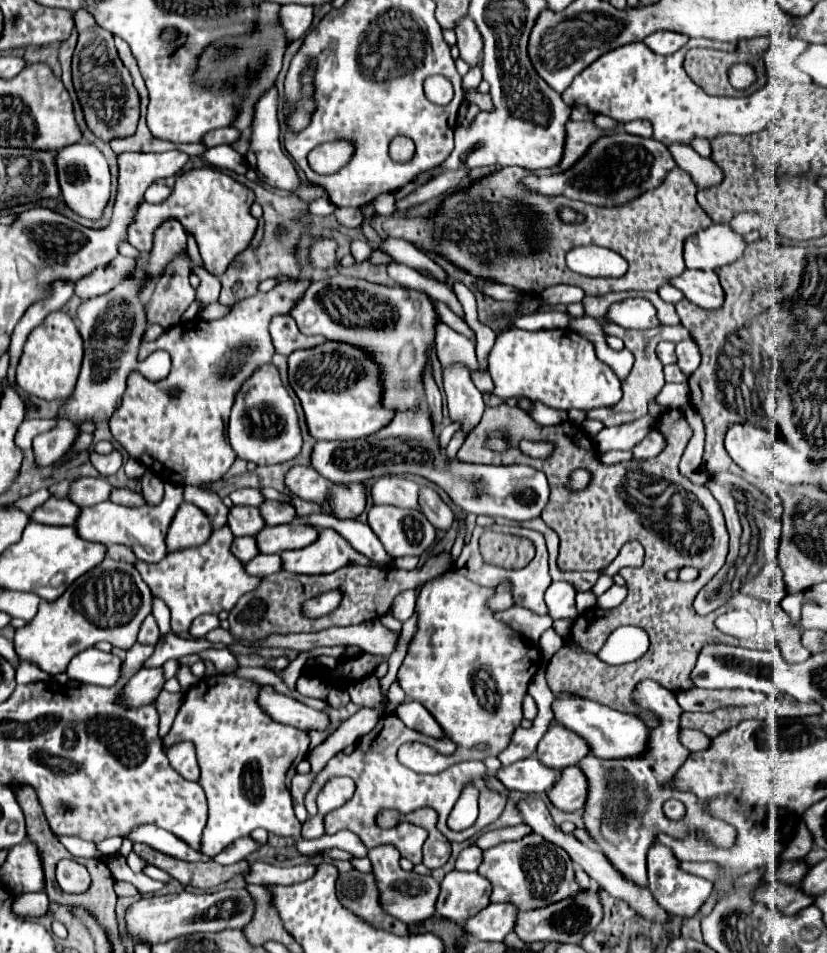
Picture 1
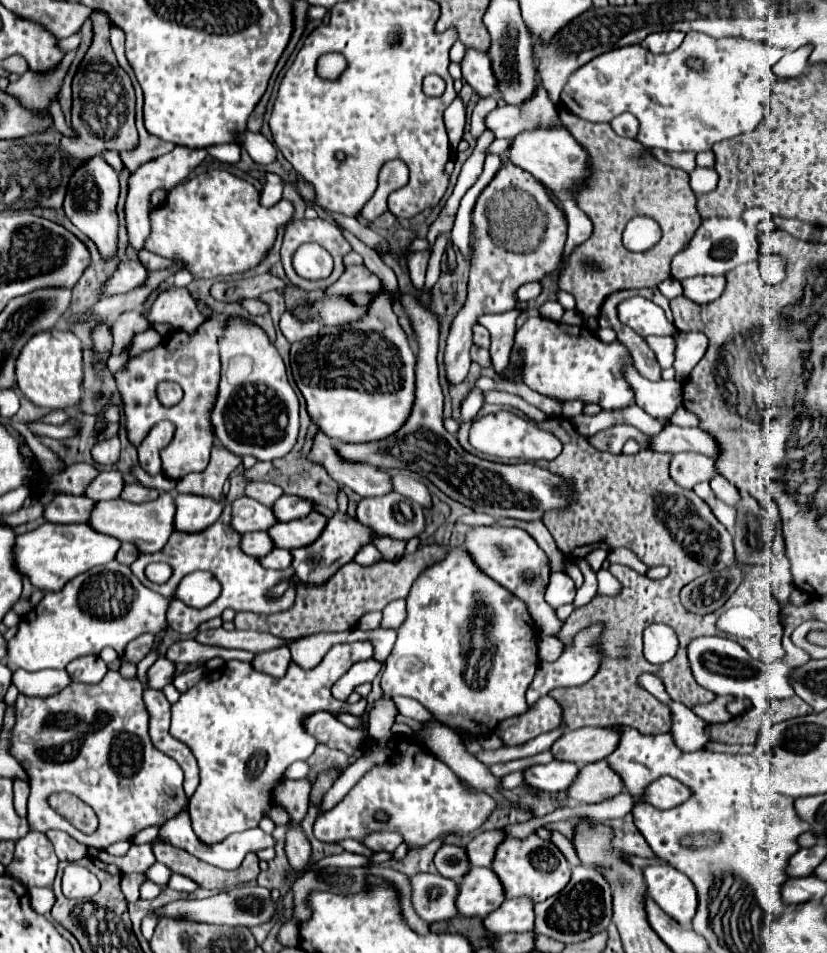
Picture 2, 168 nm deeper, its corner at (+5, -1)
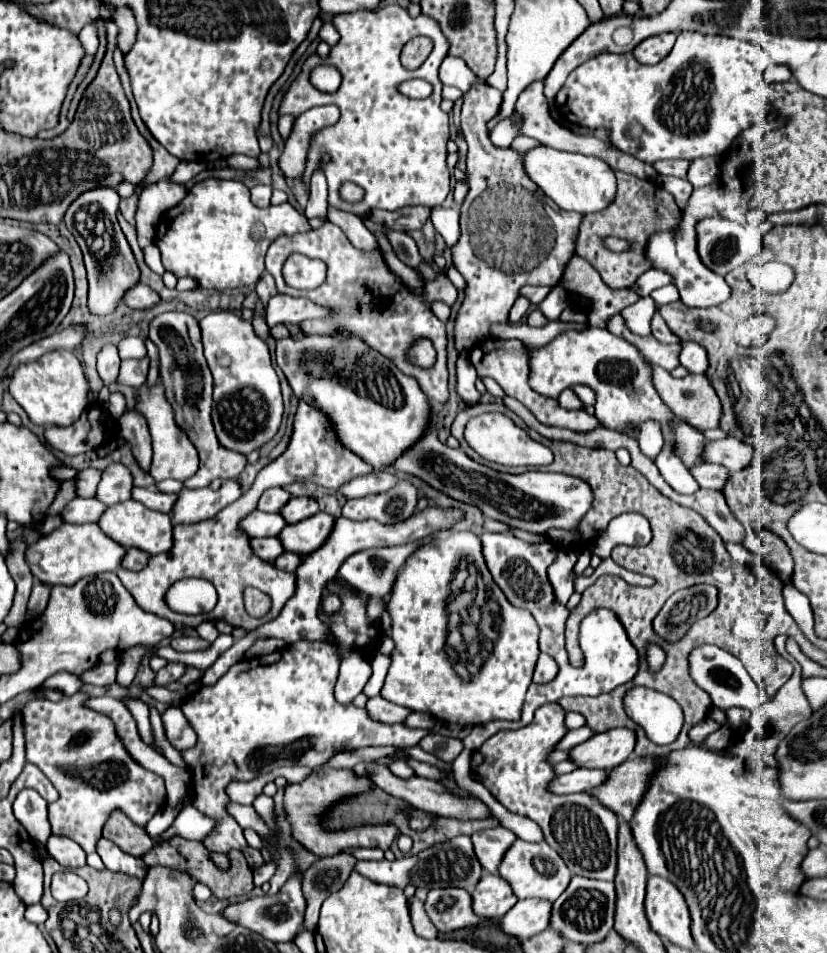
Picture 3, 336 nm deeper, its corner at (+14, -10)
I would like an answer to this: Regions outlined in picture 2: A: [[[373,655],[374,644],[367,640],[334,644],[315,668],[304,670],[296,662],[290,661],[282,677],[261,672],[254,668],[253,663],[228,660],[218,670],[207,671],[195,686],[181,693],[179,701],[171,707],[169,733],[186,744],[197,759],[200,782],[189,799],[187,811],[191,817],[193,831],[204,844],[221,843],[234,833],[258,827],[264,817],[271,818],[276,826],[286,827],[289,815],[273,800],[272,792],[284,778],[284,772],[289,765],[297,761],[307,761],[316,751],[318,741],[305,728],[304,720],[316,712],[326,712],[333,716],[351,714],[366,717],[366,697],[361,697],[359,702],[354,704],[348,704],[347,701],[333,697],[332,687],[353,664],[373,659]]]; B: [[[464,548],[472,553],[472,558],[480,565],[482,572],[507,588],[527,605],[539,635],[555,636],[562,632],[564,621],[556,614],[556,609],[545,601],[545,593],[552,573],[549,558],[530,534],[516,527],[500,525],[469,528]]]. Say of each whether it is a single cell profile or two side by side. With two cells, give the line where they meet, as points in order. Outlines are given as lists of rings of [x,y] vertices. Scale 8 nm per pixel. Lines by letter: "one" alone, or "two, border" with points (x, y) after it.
A: one
B: one

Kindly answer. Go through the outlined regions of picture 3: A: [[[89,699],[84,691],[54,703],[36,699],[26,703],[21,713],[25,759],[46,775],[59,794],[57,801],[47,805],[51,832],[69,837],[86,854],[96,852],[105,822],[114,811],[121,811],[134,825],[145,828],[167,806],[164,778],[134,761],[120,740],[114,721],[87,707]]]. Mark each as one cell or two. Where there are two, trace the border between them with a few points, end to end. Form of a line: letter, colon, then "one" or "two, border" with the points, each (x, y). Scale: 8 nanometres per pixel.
A: one

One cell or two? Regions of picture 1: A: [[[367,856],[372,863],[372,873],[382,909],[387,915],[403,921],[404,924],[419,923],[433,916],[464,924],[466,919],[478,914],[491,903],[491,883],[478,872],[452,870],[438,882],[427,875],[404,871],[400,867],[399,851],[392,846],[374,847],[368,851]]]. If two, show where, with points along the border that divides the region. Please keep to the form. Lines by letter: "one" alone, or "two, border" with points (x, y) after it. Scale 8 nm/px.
A: two, border (439, 882), (438, 893), (434, 900), (435, 915)

